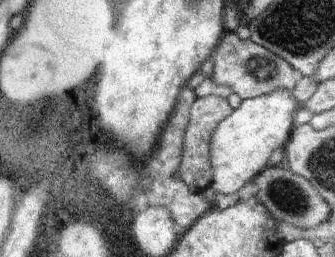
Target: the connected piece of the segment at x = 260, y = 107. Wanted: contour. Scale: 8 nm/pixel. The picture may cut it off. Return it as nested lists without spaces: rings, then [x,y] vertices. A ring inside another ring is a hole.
[[[274,90],[262,96],[240,101],[238,107],[234,109],[224,120],[217,124],[213,131],[211,148],[209,151],[210,162],[213,166],[213,178],[209,187],[215,193],[229,195],[242,188],[246,182],[252,181],[254,175],[265,168],[265,164],[270,158],[270,154],[278,147],[283,147],[291,132],[292,119],[299,107],[299,103],[294,99],[288,90]]]

